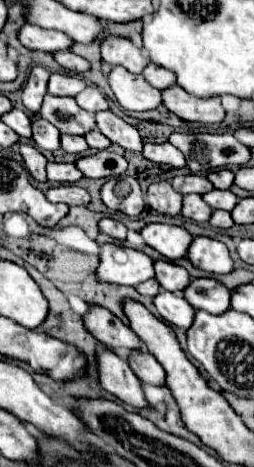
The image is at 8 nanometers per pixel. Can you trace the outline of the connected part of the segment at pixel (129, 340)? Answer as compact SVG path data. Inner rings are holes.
M90 307L88 315L84 315L86 329L108 347L126 347L130 351L140 349L138 337L110 311L100 307Z

